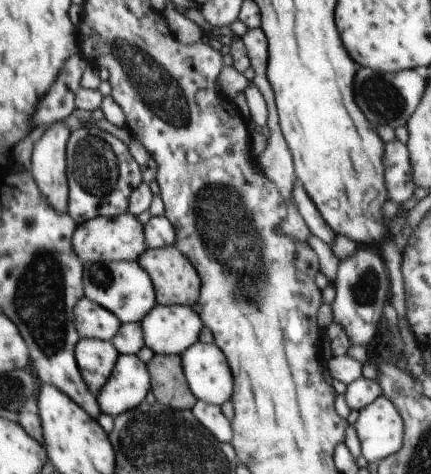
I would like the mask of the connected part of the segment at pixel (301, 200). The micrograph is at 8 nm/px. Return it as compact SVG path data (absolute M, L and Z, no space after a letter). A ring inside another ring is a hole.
M295 181L292 195L295 205L300 215L304 218L306 225L310 228L311 233L319 237L322 241L325 241L331 247L332 240L336 234L324 221L324 218L320 215L320 211L316 209L314 202L310 199L301 182Z

